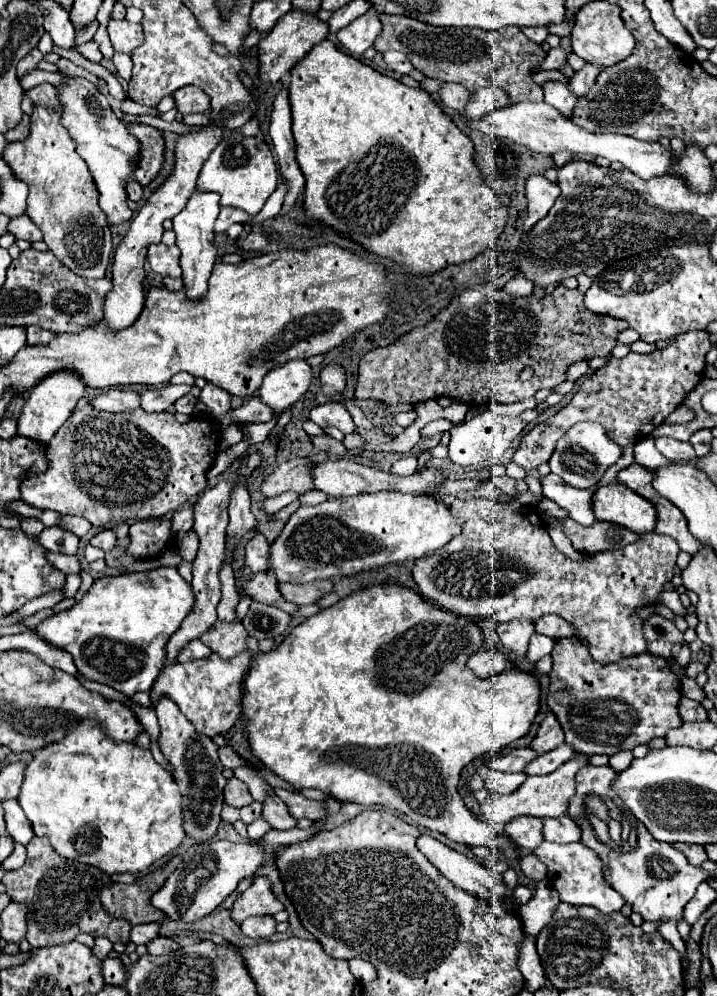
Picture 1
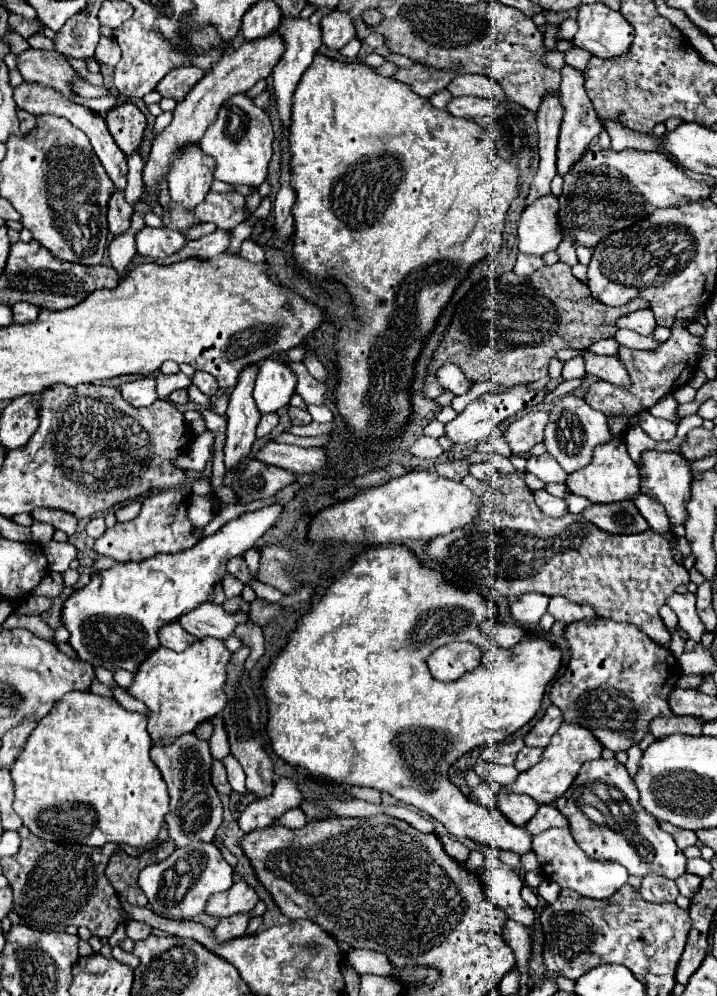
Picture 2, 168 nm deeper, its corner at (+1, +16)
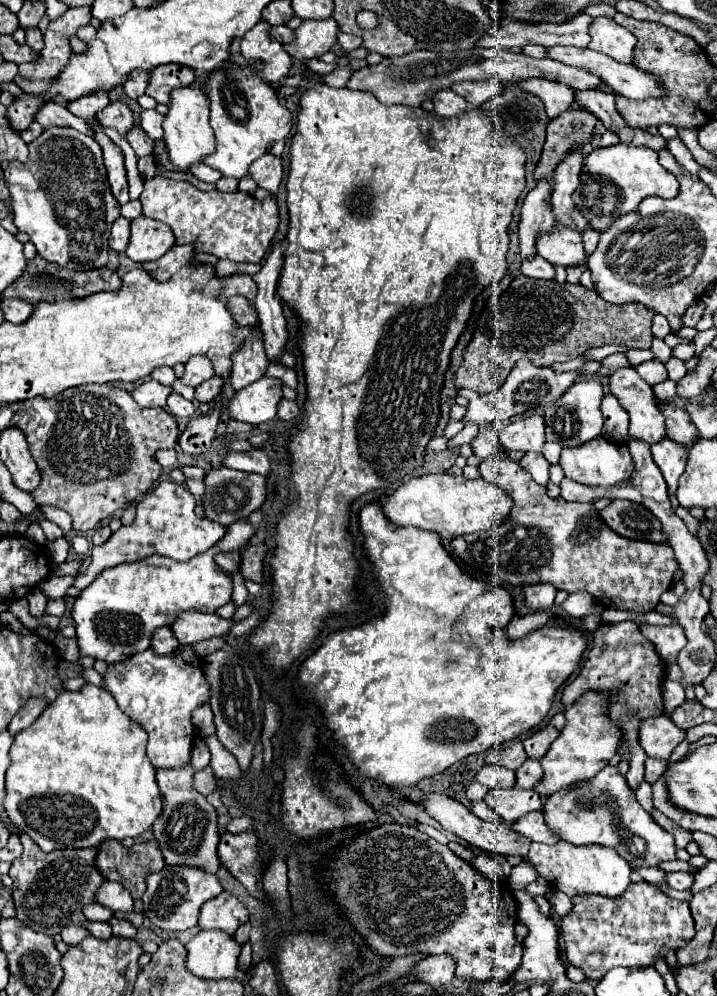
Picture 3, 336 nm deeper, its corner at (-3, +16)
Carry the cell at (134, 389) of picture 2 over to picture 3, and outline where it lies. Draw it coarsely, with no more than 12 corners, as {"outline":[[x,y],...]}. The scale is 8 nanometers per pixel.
{"outline":[[146,380],[132,396],[140,406],[166,406],[170,388]]}

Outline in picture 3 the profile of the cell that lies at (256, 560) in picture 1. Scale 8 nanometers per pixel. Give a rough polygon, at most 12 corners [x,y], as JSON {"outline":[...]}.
{"outline":[[234,574],[232,604],[242,606],[248,598],[244,578]]}

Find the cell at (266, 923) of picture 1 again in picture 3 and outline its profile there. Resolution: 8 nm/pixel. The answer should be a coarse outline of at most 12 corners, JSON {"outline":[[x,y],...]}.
{"outline":[[222,932],[186,944],[186,970],[206,980],[242,980],[240,946]]}

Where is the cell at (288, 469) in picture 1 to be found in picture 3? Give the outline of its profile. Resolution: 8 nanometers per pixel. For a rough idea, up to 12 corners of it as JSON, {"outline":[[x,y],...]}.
{"outline":[[230,468],[204,476],[204,518],[228,528],[262,506],[266,478]]}

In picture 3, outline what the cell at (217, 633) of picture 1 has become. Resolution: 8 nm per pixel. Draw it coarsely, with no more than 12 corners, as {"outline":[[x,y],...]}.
{"outline":[[180,612],[170,628],[180,646],[224,636],[232,620]]}

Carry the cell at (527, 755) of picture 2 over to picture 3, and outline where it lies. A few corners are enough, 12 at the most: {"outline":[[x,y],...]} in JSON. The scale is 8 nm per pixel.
{"outline":[[538,760],[516,770],[516,786],[532,790],[542,778]]}

